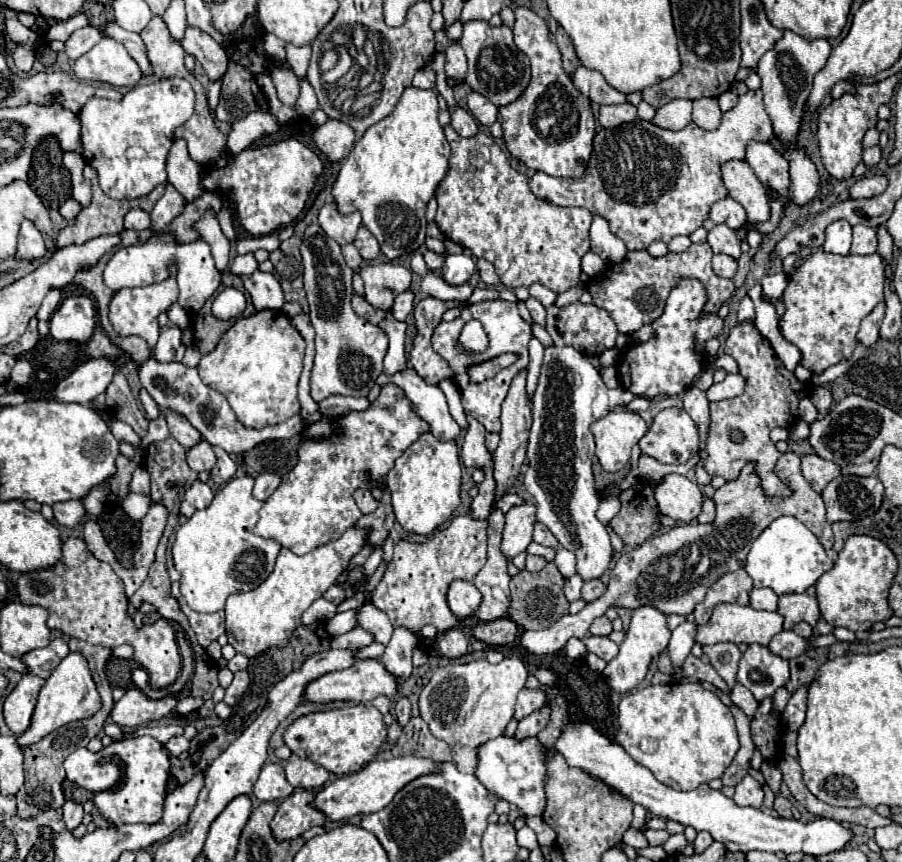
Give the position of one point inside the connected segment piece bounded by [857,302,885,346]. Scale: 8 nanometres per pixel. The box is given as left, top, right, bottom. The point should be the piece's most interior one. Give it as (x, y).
(869, 332)

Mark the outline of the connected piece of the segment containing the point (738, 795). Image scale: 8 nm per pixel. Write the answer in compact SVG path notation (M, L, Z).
M747 774L737 786L735 786L735 796L733 796L735 804L739 806L751 806L751 808L761 808L763 804L763 790L761 784Z

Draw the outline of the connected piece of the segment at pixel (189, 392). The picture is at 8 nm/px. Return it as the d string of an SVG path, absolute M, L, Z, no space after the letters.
M155 358L145 360L139 366L139 380L143 384L143 388L153 396L153 400L159 404L159 408L169 408L179 412L181 416L185 416L199 432L201 436L213 444L213 446L221 446L223 450L227 450L229 454L239 454L239 452L247 452L253 446L265 442L265 440L275 440L275 438L291 438L295 434L301 434L305 428L305 420L301 414L275 424L275 426L267 426L261 430L253 430L253 428L245 428L233 414L231 406L227 404L227 400L223 400L225 396L215 392L213 388L205 386L203 380L197 374L197 368L189 368L183 366L181 362L169 362L169 364L161 364Z

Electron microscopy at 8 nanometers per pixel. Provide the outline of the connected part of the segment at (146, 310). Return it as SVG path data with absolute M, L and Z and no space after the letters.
M175 276L163 280L163 282L157 282L157 284L151 284L151 286L145 286L145 288L123 288L119 292L115 292L111 304L109 304L109 318L115 326L115 330L121 334L121 336L129 336L129 334L137 334L141 336L151 348L155 348L157 344L157 336L159 336L159 324L157 324L157 316L161 312L165 312L179 296L179 288L177 288L177 280Z

